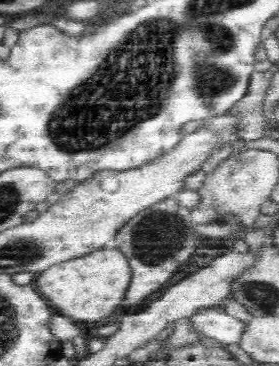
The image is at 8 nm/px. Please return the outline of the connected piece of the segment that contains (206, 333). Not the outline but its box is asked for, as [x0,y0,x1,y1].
[190,309,243,347]

